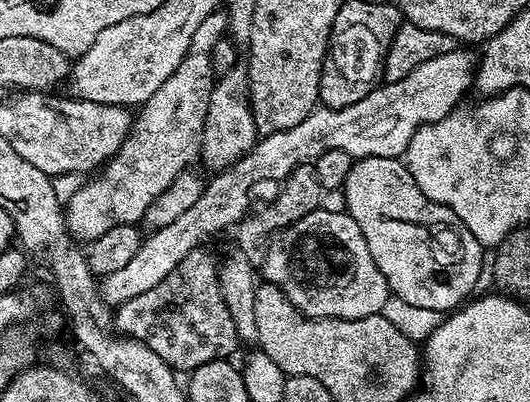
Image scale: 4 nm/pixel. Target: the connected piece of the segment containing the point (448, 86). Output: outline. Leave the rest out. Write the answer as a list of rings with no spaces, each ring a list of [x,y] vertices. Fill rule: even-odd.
[[[458,48],[451,52],[443,52],[443,56],[435,56],[435,60],[427,60],[424,64],[419,64],[419,68],[415,68],[415,72],[407,72],[407,76],[403,76],[403,80],[374,86],[370,94],[363,96],[363,100],[355,100],[355,104],[351,104],[347,108],[339,108],[338,110],[315,108],[302,122],[295,124],[295,128],[287,128],[283,132],[258,137],[254,146],[236,163],[228,169],[214,173],[212,175],[214,178],[210,177],[206,181],[203,196],[199,196],[199,200],[195,200],[195,204],[191,204],[191,208],[187,208],[187,212],[183,212],[178,218],[171,220],[171,224],[167,224],[167,228],[159,228],[148,236],[142,237],[139,252],[135,252],[135,256],[123,268],[104,275],[100,279],[99,289],[102,298],[111,308],[116,308],[127,300],[135,300],[135,296],[141,295],[142,292],[155,288],[155,284],[159,284],[159,280],[163,280],[163,276],[167,276],[175,268],[175,264],[179,264],[179,260],[183,260],[183,256],[187,256],[187,252],[196,250],[202,245],[201,238],[207,238],[211,234],[217,233],[224,226],[236,227],[237,223],[251,210],[249,198],[254,198],[257,204],[271,203],[280,193],[282,183],[296,166],[301,163],[312,163],[325,150],[347,152],[354,160],[367,156],[401,158],[407,144],[411,144],[411,136],[415,136],[415,132],[420,126],[426,126],[429,122],[438,122],[447,117],[453,110],[458,109],[460,102],[457,101],[469,89],[471,91],[474,89],[479,58],[476,53],[472,54],[469,50],[472,49]]]

